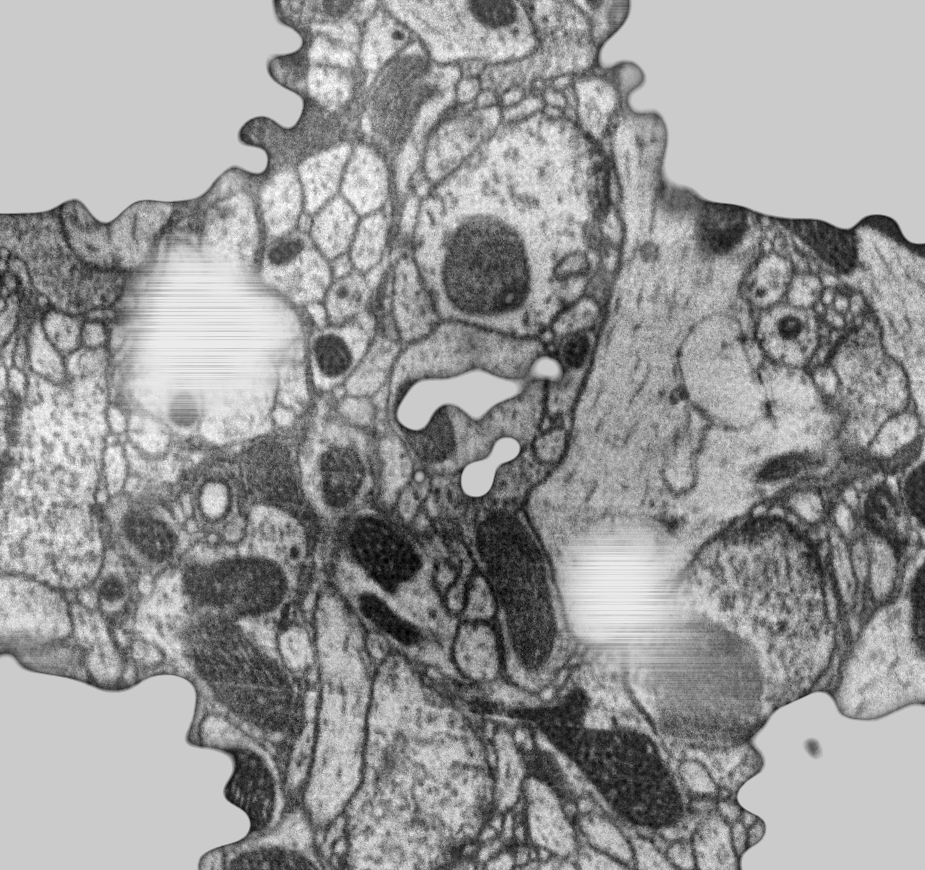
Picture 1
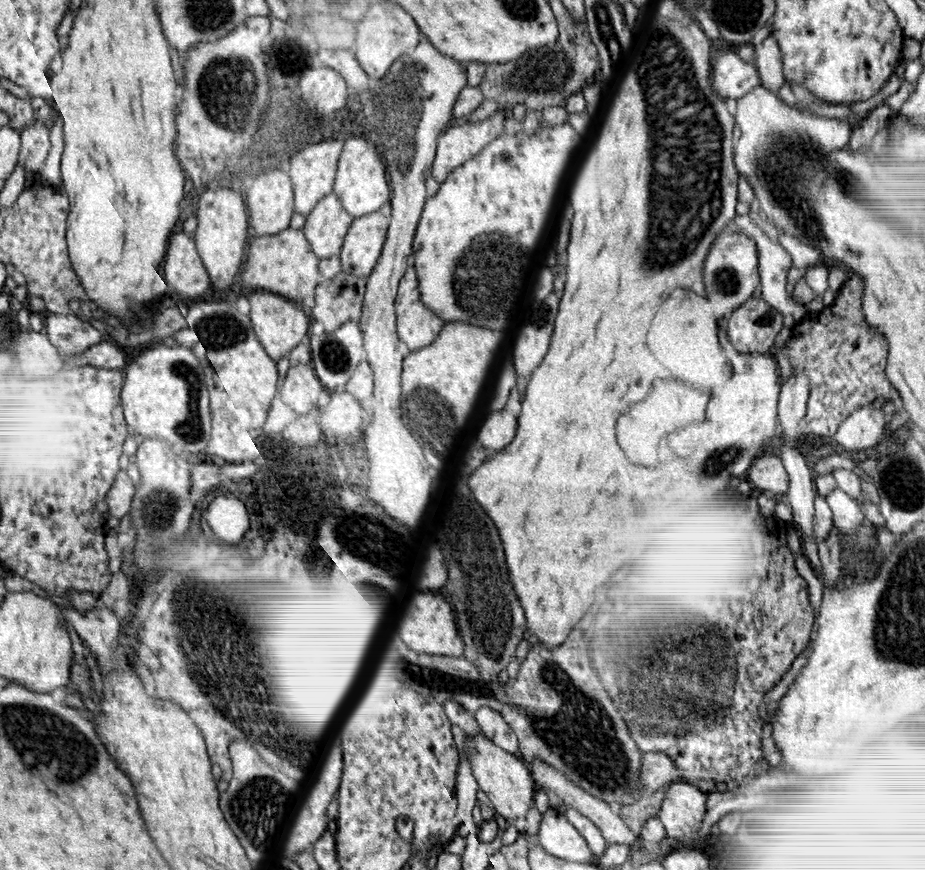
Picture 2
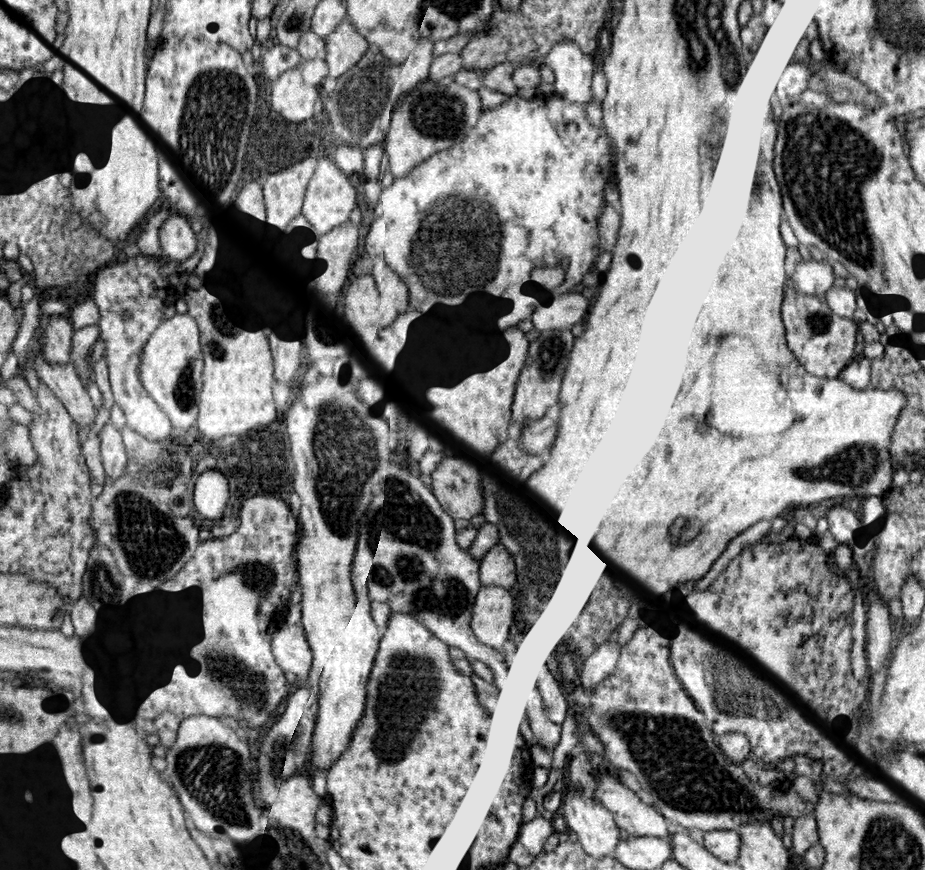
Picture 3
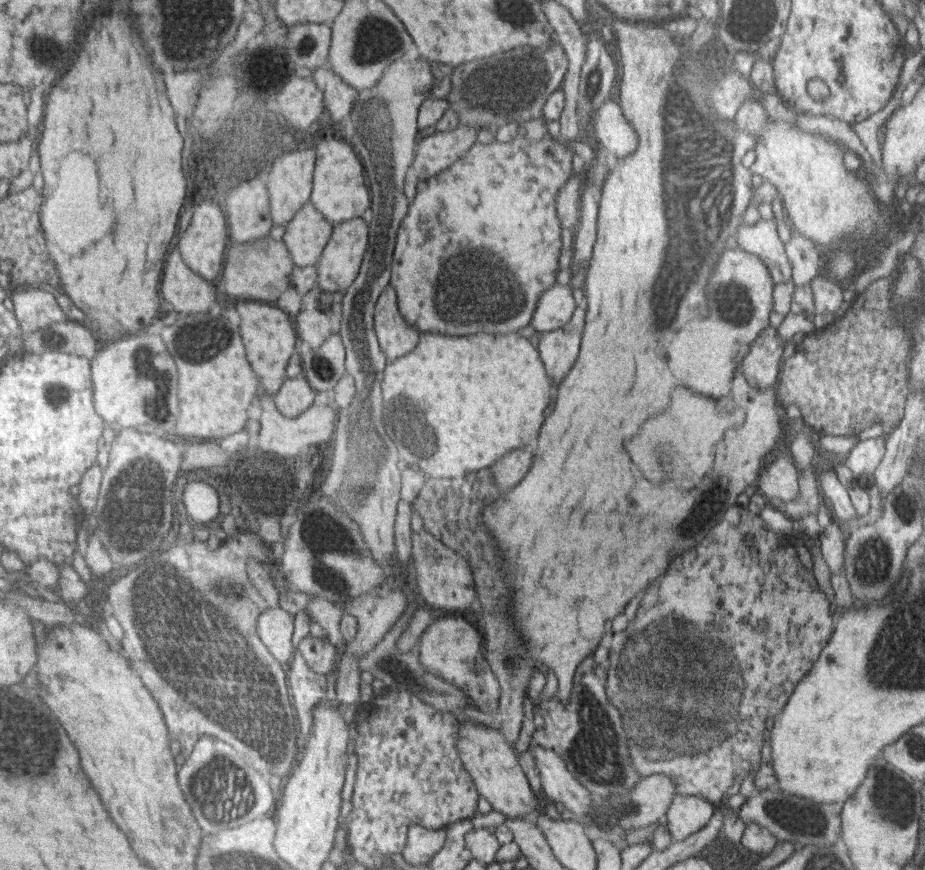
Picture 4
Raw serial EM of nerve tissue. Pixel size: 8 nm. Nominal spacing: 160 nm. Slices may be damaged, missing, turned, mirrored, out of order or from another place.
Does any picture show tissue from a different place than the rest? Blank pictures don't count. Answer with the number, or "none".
none

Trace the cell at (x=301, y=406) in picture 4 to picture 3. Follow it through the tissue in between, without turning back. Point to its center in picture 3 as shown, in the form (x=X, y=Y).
(x=287, y=347)

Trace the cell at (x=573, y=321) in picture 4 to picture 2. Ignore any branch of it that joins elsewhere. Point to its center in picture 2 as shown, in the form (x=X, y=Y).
(x=531, y=338)

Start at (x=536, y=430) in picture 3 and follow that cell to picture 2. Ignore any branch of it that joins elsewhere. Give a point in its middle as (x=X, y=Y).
(x=499, y=430)

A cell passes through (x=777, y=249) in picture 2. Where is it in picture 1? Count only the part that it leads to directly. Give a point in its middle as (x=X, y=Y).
(x=805, y=291)

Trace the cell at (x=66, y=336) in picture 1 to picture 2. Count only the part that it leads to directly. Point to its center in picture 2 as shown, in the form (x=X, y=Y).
(x=73, y=336)

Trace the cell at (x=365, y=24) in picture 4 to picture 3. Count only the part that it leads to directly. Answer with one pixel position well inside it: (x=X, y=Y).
(x=346, y=47)

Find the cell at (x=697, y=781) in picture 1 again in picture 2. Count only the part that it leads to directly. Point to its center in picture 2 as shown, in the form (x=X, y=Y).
(x=658, y=770)

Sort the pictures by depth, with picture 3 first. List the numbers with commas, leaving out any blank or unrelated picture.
3, 1, 2, 4

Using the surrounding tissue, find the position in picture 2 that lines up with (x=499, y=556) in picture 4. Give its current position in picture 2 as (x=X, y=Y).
(x=460, y=529)

